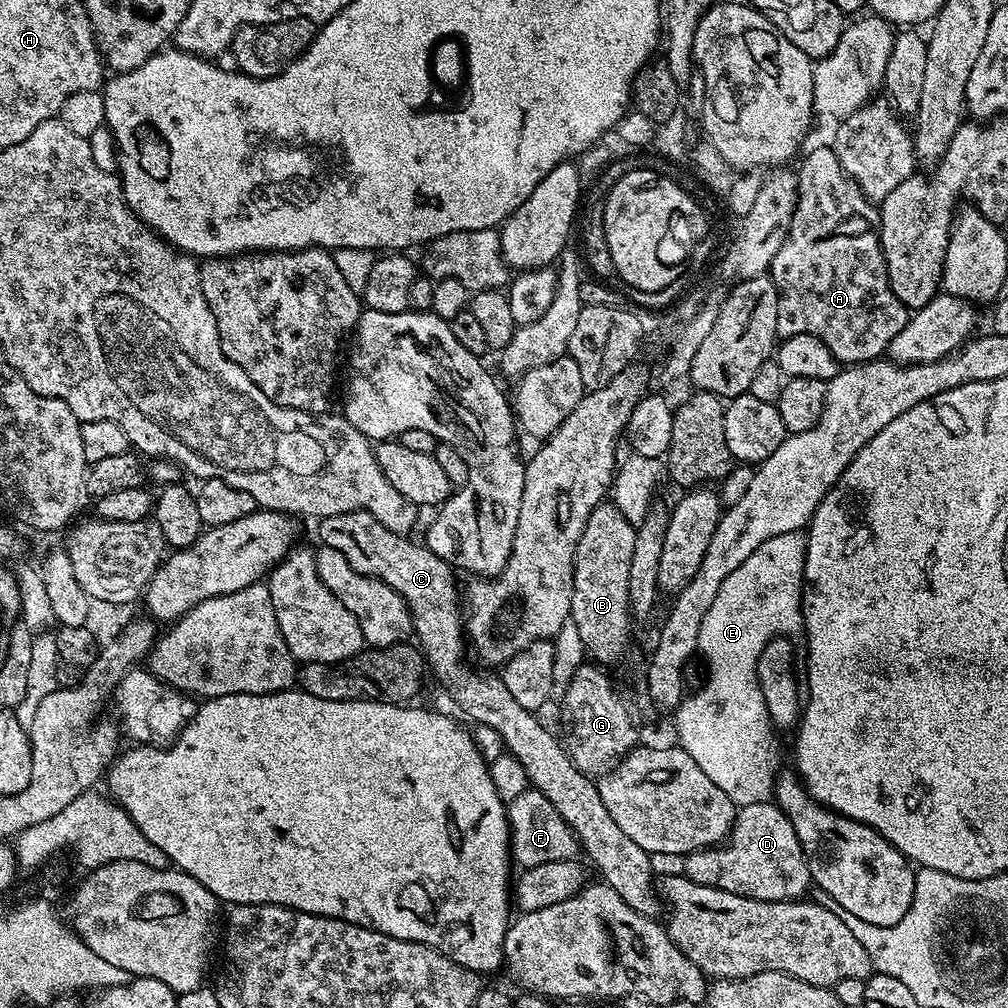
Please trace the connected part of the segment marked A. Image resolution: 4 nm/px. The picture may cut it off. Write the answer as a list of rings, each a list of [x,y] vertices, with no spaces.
[[[831,147],[816,148],[796,172],[798,194],[792,225],[782,242],[782,250],[774,254],[770,275],[778,290],[777,337],[814,334],[822,338],[841,365],[867,364],[883,357],[890,342],[906,326],[910,309],[894,294],[888,281],[886,258],[880,245],[880,213],[877,205],[850,179]]]

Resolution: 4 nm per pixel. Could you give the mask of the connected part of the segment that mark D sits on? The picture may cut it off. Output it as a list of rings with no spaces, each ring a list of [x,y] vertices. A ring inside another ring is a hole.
[[[775,801],[755,803],[741,808],[736,813],[735,822],[729,832],[728,839],[714,848],[691,852],[683,859],[682,874],[696,885],[710,886],[714,889],[726,890],[727,893],[738,893],[756,901],[788,901],[801,899],[812,886],[812,875],[806,862],[801,843],[794,833],[794,826]]]

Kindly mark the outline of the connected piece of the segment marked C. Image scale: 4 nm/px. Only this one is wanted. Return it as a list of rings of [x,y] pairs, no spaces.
[[[346,512],[344,514],[334,514],[333,516],[323,517],[323,519],[319,521],[319,524],[319,543],[323,545],[323,547],[338,550],[338,554],[342,554],[342,558],[346,558],[346,562],[350,562],[350,566],[354,566],[354,570],[358,570],[358,574],[366,574],[367,576],[373,576],[382,582],[386,582],[386,586],[390,586],[395,590],[397,594],[400,595],[401,598],[404,599],[406,606],[412,615],[412,631],[414,633],[415,639],[418,641],[418,647],[420,651],[424,653],[424,659],[426,661],[427,667],[430,669],[431,675],[433,672],[433,674],[436,675],[438,679],[440,679],[441,686],[444,687],[450,695],[452,695],[453,702],[456,703],[457,706],[460,707],[461,710],[469,716],[469,721],[475,722],[477,724],[485,724],[486,726],[491,726],[493,730],[498,730],[498,734],[502,734],[502,742],[504,743],[505,749],[507,749],[507,751],[511,753],[512,756],[522,764],[522,766],[525,767],[525,774],[528,775],[529,785],[531,785],[533,788],[537,788],[538,791],[540,791],[542,794],[546,794],[546,798],[550,798],[550,802],[554,802],[554,808],[558,810],[560,814],[562,814],[562,818],[570,826],[570,830],[572,833],[574,833],[574,835],[576,835],[576,839],[578,841],[579,847],[582,849],[582,852],[585,852],[585,854],[588,855],[590,859],[592,859],[593,864],[596,866],[597,870],[600,871],[599,879],[603,881],[603,883],[611,886],[613,890],[615,890],[615,892],[618,894],[618,898],[622,898],[622,902],[626,902],[626,906],[630,906],[632,909],[634,909],[634,911],[642,913],[643,916],[649,918],[655,917],[657,915],[655,912],[658,911],[659,908],[661,911],[662,901],[658,895],[658,888],[654,883],[654,880],[652,884],[652,863],[654,863],[653,857],[646,850],[642,850],[642,847],[638,846],[637,843],[633,841],[633,839],[628,838],[625,831],[623,831],[621,827],[618,826],[618,823],[614,822],[614,820],[611,818],[609,811],[606,810],[605,803],[602,802],[602,797],[599,794],[599,790],[597,788],[597,781],[593,779],[591,775],[588,775],[587,773],[582,772],[576,768],[575,762],[572,761],[572,757],[570,757],[569,753],[566,751],[565,745],[563,743],[560,745],[559,742],[556,741],[555,738],[552,737],[551,734],[548,733],[542,725],[540,725],[539,719],[541,717],[537,715],[537,713],[526,710],[522,706],[518,706],[518,701],[515,700],[512,695],[510,695],[510,690],[506,690],[503,679],[501,679],[499,675],[479,676],[479,674],[476,673],[475,670],[472,669],[466,661],[464,661],[464,648],[466,652],[466,620],[462,615],[462,592],[461,589],[460,592],[458,589],[456,589],[457,573],[454,571],[452,565],[449,564],[448,561],[442,559],[442,557],[438,554],[431,552],[430,549],[423,543],[415,544],[415,542],[412,541],[412,538],[409,538],[408,536],[400,536],[394,530],[386,530],[386,526],[382,526],[382,522],[378,522],[378,518],[374,518],[368,512]]]

